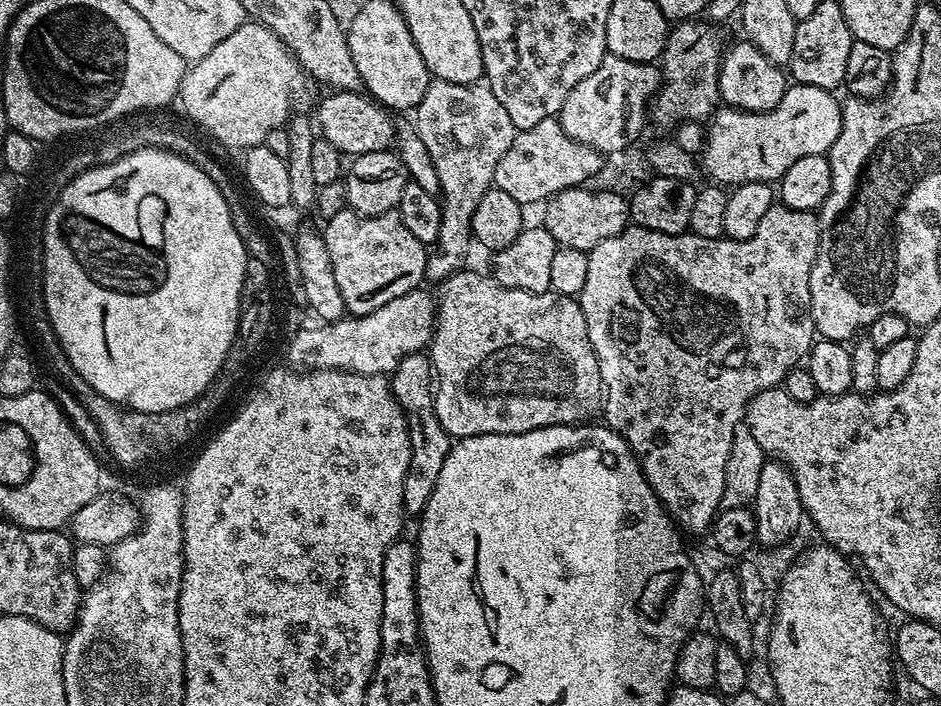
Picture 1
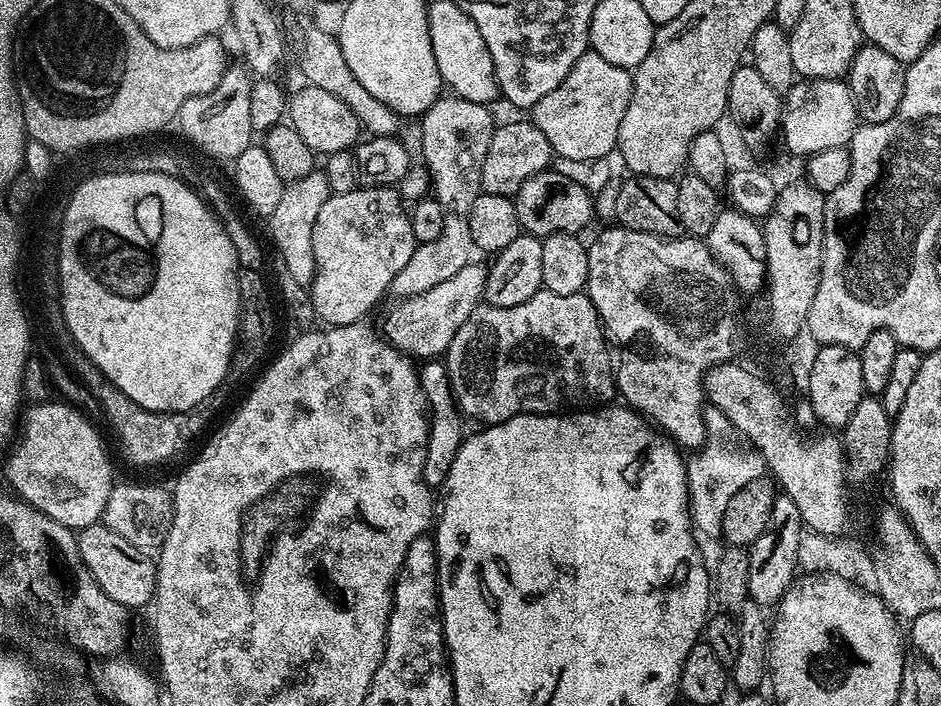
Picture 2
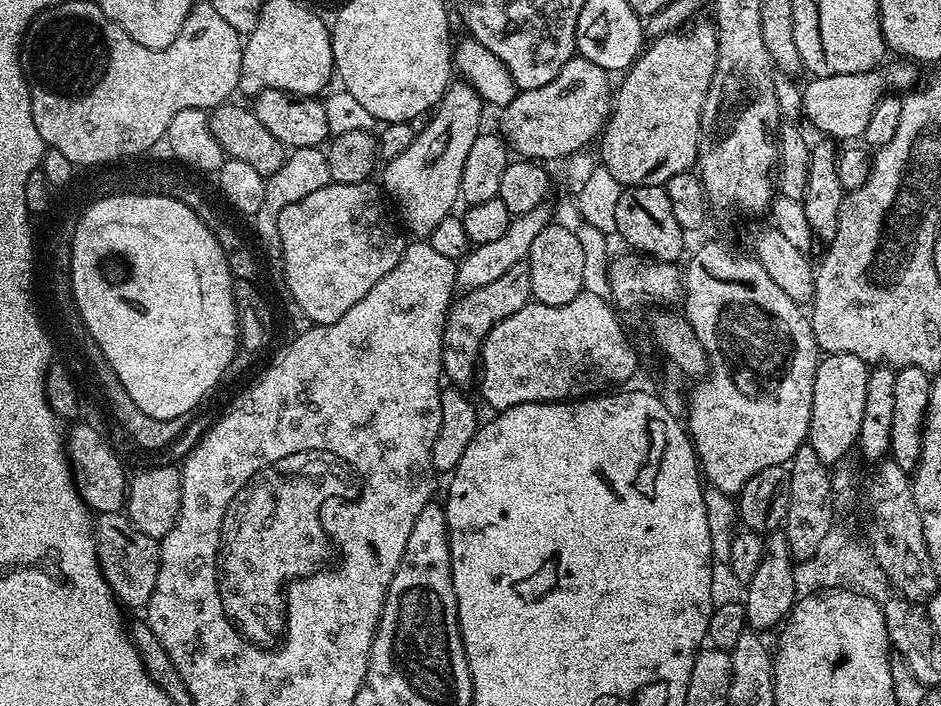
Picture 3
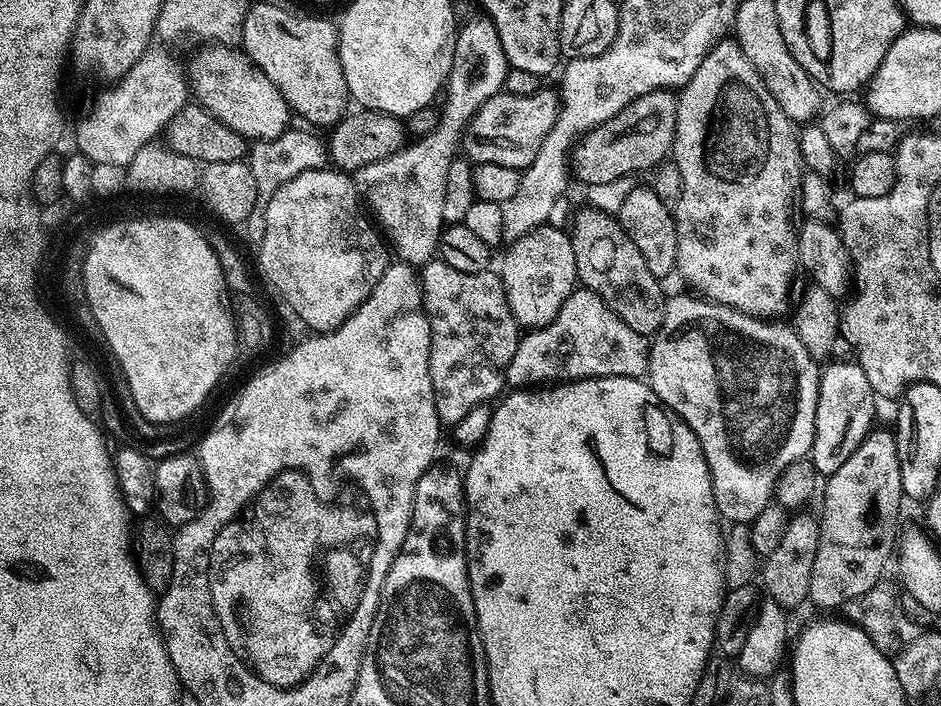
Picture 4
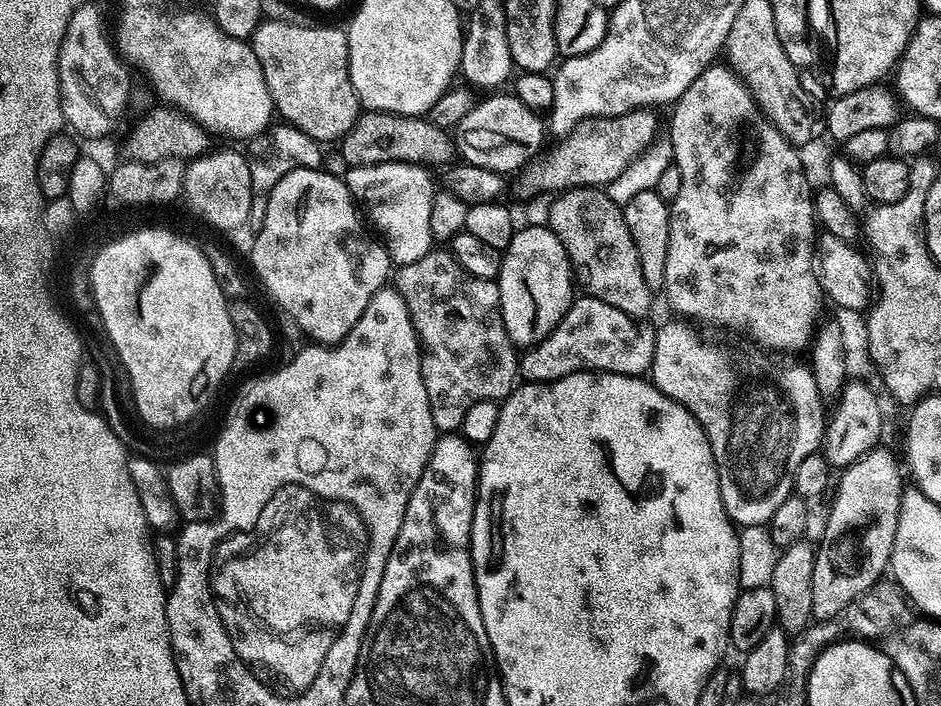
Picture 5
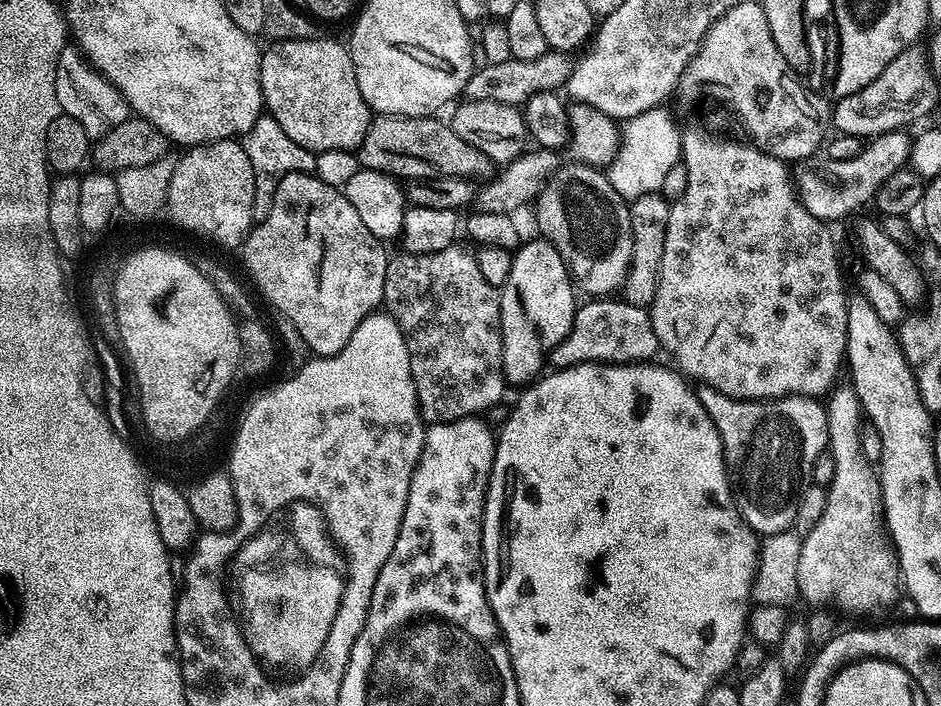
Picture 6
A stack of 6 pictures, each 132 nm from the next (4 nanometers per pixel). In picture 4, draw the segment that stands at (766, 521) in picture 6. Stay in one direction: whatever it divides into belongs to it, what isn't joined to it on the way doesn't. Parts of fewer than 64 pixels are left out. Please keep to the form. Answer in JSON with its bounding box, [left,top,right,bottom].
[646,294,821,524]

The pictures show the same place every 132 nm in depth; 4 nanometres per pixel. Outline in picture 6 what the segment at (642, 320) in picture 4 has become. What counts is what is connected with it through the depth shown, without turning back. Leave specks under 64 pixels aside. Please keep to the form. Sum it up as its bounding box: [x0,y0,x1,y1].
[534,162,634,298]

